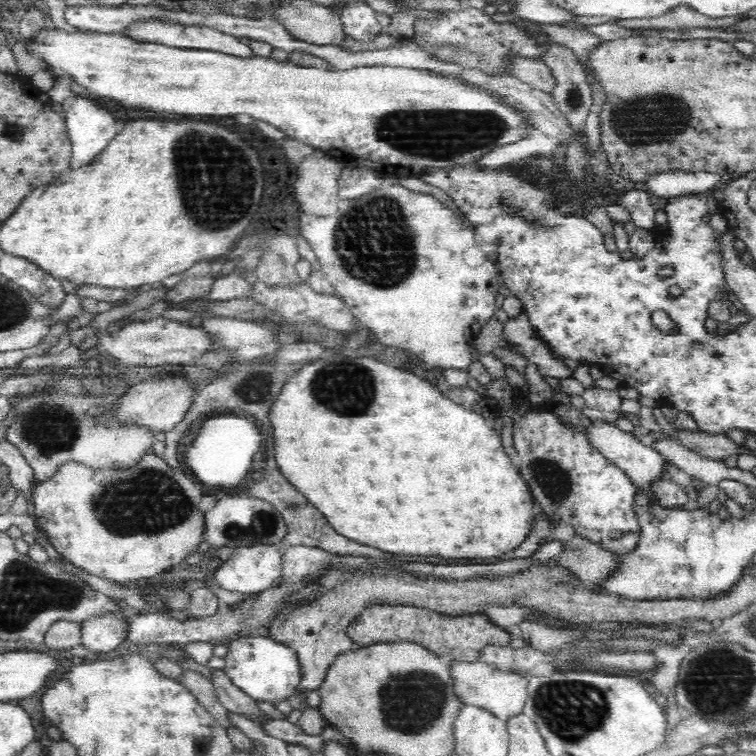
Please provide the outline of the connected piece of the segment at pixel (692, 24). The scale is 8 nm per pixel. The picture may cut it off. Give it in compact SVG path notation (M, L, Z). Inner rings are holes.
M677 4L664 12L650 18L619 19L616 24L632 29L644 30L694 30L694 28L723 28L729 30L736 22L741 20L738 16L712 18L706 16L688 4Z

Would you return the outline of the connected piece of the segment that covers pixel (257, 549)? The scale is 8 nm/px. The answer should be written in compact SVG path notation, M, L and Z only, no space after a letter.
M254 543L235 546L232 550L232 556L215 570L213 580L226 590L258 594L272 587L282 577L282 572L282 554L280 554L280 550L275 545Z

